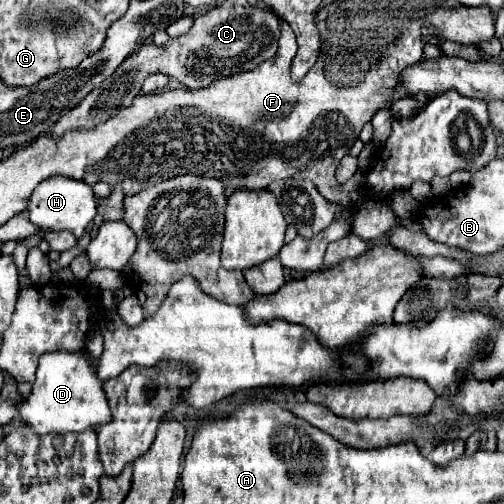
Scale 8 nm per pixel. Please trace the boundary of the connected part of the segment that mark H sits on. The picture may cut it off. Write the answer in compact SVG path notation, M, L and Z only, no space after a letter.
M54 176L44 180L36 192L30 196L30 206L26 212L28 220L40 228L48 228L48 230L68 230L72 232L76 238L80 238L86 230L86 226L94 220L96 216L96 198L92 192L92 186L88 186L86 182L78 182L78 180L70 180L64 176Z

